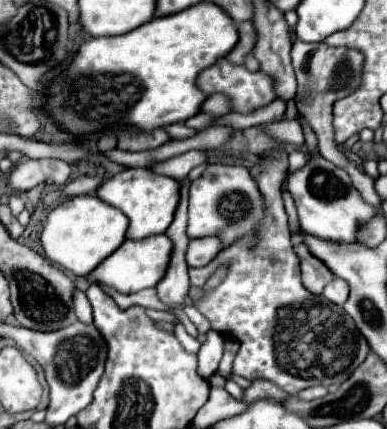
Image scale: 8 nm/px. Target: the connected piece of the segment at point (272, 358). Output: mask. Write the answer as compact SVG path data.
M274 150L270 154L262 156L260 168L250 168L252 176L258 182L258 188L264 198L266 216L260 224L260 242L254 250L246 248L246 242L238 242L230 246L228 250L220 252L210 264L202 268L188 268L190 274L190 286L202 288L210 274L218 270L220 266L226 266L226 278L216 286L216 290L208 290L202 298L186 298L186 306L194 306L212 326L212 330L220 334L234 336L240 342L240 350L234 358L234 374L244 376L248 380L254 378L266 378L274 382L278 388L286 390L288 394L296 394L308 386L330 386L330 384L342 384L368 356L370 348L366 338L358 332L354 326L354 320L344 312L342 306L336 306L332 302L326 302L322 296L310 294L302 282L300 282L300 260L294 252L294 246L290 242L290 230L288 230L288 216L282 204L282 180L288 172L288 156L280 150Z

